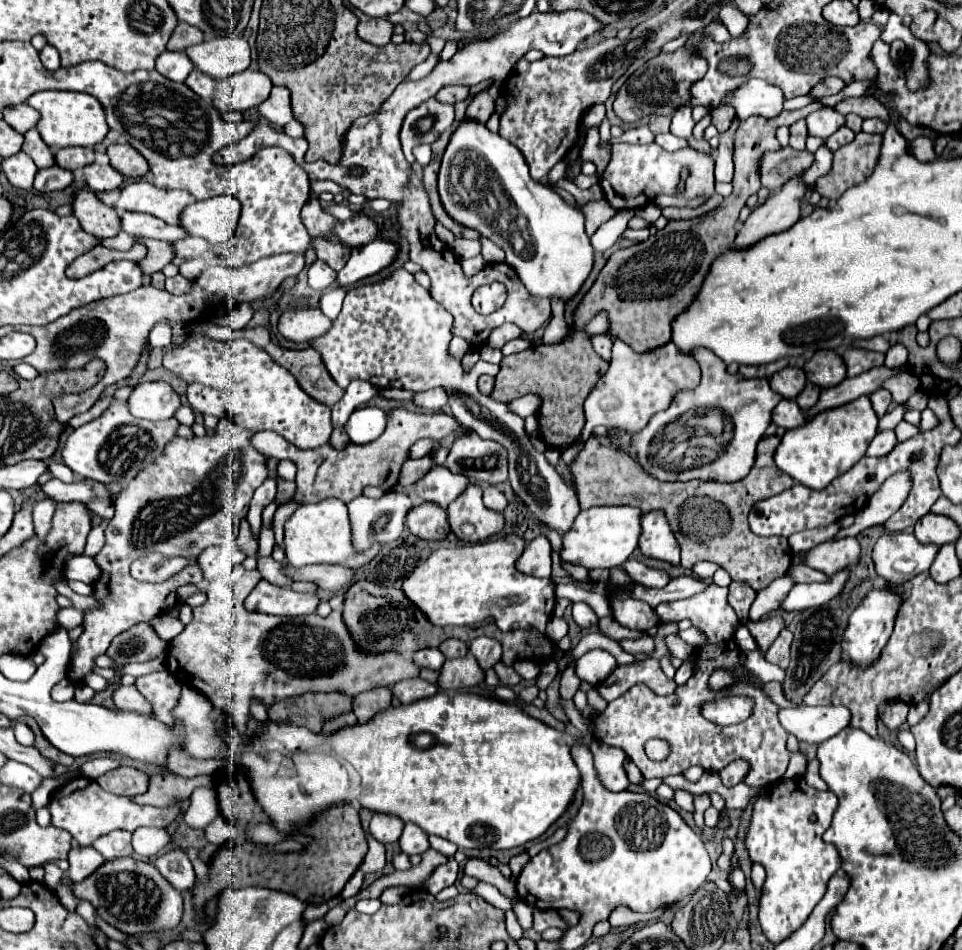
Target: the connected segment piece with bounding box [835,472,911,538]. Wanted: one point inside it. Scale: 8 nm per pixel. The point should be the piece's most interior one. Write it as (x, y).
(888, 500)

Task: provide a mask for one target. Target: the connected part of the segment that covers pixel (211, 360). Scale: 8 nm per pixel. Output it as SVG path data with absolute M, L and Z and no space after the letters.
M189 334L185 342L175 344L171 350L165 352L163 366L167 370L171 370L177 378L185 380L187 384L197 382L197 384L205 384L215 390L229 392L229 402L231 402L231 412L233 412L231 416L237 414L237 422L249 430L273 430L277 434L283 434L283 438L287 438L291 444L295 444L299 448L317 448L317 446L325 444L333 432L331 408L309 398L301 390L301 386L297 384L293 374L287 372L287 368L279 366L265 350L261 350L253 344L251 346L233 346L231 342L211 340L205 334Z

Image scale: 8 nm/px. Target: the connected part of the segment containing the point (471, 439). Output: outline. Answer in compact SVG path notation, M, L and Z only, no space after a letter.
M469 430L455 438L445 466L455 474L467 476L475 484L501 484L509 474L509 454L503 444L485 440Z

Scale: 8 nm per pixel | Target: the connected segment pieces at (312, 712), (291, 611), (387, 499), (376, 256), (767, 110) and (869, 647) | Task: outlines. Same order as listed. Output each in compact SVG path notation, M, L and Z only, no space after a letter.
M305 694L285 698L283 704L273 704L267 708L271 720L291 720L311 728L313 732L321 732L321 724L341 712L351 710L351 698L343 694Z
M265 578L259 580L255 590L245 600L247 610L277 614L277 616L305 616L313 614L319 598L317 594L301 594L293 592L287 586L275 586Z
M385 492L381 498L367 498L367 496L357 496L355 500L351 500L347 504L349 508L349 520L351 520L351 528L353 528L353 540L355 540L355 548L365 550L375 542L387 544L393 542L401 536L403 528L405 528L405 516L411 510L411 498L407 494L401 492Z
M381 238L373 240L363 248L355 248L351 252L351 260L345 264L343 270L339 270L337 284L347 286L347 284L359 282L365 276L377 274L379 270L383 270L395 260L395 254L397 254L397 246Z
M751 78L747 84L735 90L735 96L731 96L727 104L737 110L741 120L749 118L749 114L775 118L783 110L783 92L759 78Z
M885 588L879 590L871 590L863 602L853 610L849 624L843 632L843 640L841 640L841 650L845 660L849 660L851 664L859 666L859 668L869 668L875 660L879 660L879 654L883 650L883 646L887 644L891 630L893 630L893 622L897 616L897 610L901 606L901 600L895 600L895 594L887 592Z

